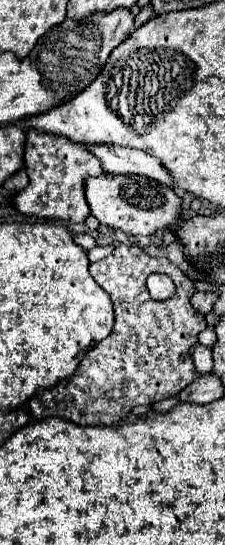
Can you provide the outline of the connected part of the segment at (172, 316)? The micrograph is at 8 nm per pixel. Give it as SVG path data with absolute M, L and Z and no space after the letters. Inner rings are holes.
M118 245L108 257L90 263L90 273L94 281L112 297L116 325L104 341L100 341L92 351L86 353L86 357L80 361L76 373L70 379L62 379L58 385L38 391L28 401L30 415L38 421L48 417L62 417L78 425L112 425L126 417L136 405L152 405L156 399L162 401L178 395L180 389L184 389L198 377L192 367L190 349L198 343L198 333L206 329L206 321L204 315L198 313L190 303L190 297L196 293L194 279L186 277L170 259L150 257L138 245ZM152 273L166 273L174 281L174 297L166 301L154 301L150 297L146 289L146 279Z

